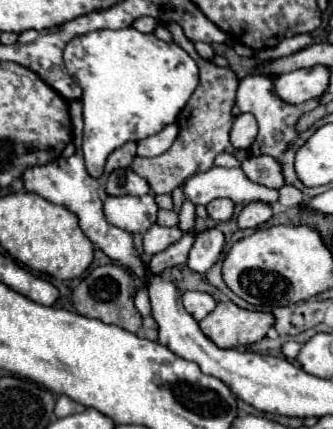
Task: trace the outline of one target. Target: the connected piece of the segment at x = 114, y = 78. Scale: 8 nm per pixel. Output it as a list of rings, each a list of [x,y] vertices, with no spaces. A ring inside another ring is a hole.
[[[134,27],[110,31],[90,31],[86,35],[74,37],[64,49],[64,63],[72,79],[82,87],[82,113],[84,113],[84,133],[82,133],[82,153],[86,171],[92,177],[104,173],[104,165],[110,153],[128,141],[140,141],[144,137],[160,133],[170,123],[176,123],[180,109],[192,97],[198,85],[198,65],[184,53],[176,43],[164,43],[156,35],[146,35]]]

